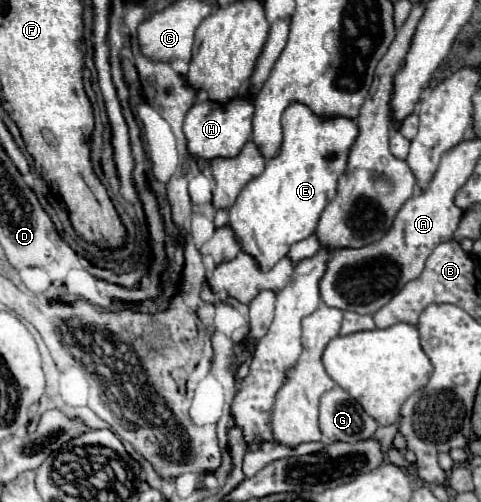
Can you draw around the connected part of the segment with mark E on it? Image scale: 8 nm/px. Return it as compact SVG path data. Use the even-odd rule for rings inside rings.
M292 104L282 114L282 130L284 140L280 154L268 160L264 172L250 180L234 206L230 208L230 226L236 230L236 238L240 238L240 250L252 254L256 262L260 262L260 270L270 270L280 258L284 258L292 244L306 240L316 230L316 220L320 218L324 206L336 196L336 184L340 174L346 168L348 150L358 134L354 120L348 118L318 118L304 104Z

